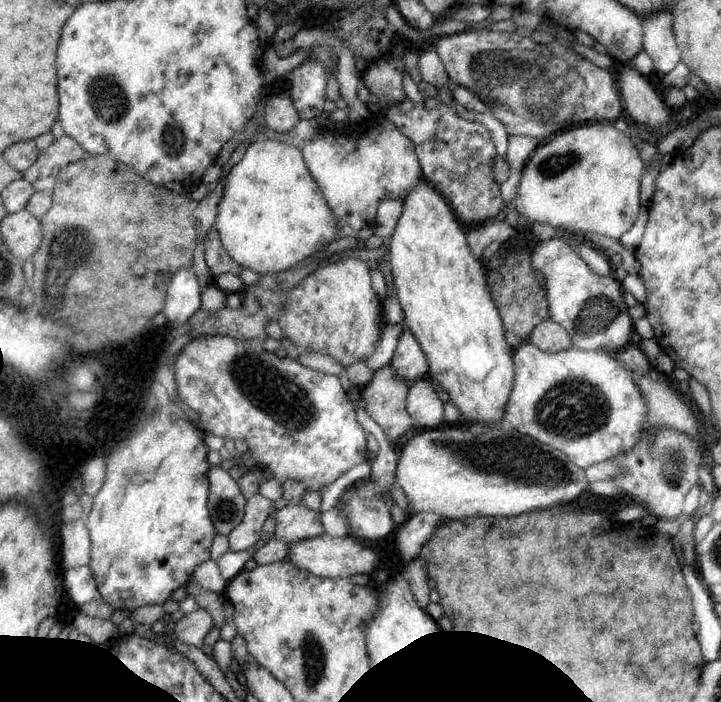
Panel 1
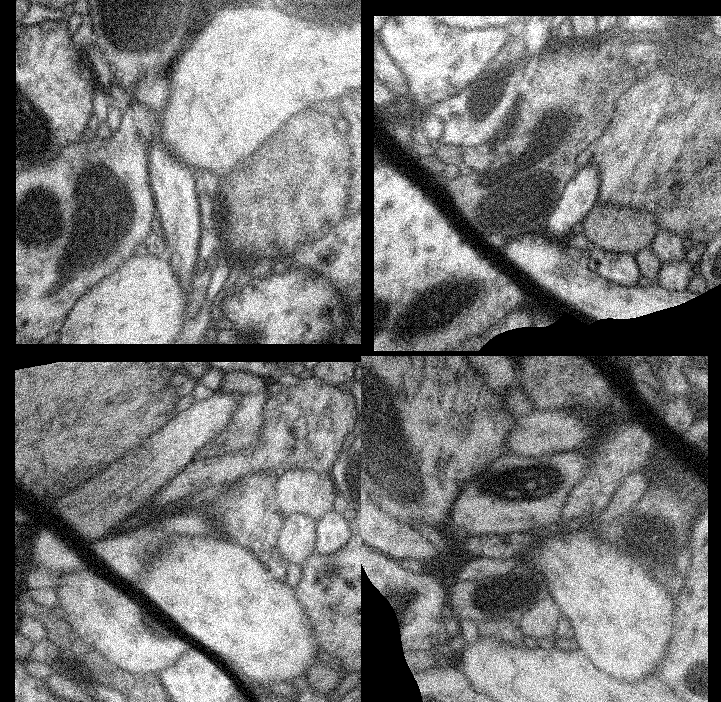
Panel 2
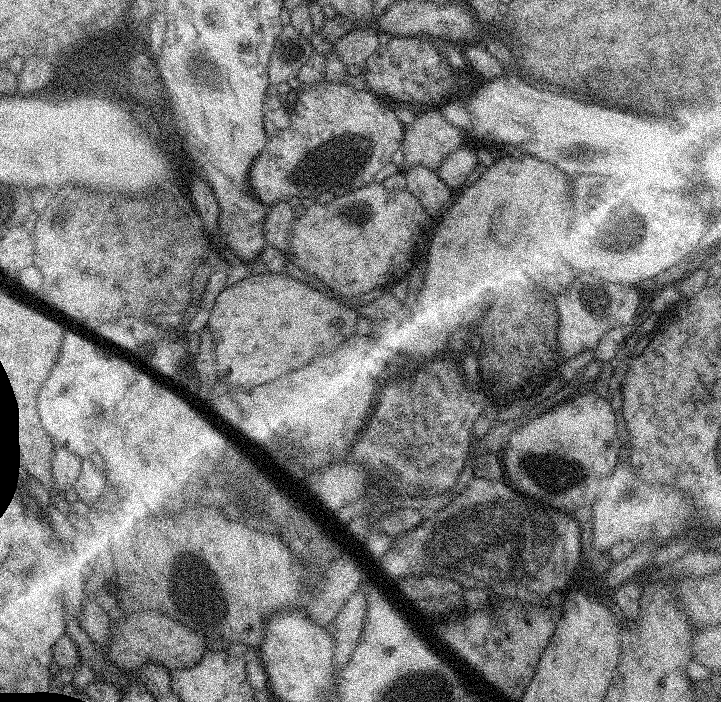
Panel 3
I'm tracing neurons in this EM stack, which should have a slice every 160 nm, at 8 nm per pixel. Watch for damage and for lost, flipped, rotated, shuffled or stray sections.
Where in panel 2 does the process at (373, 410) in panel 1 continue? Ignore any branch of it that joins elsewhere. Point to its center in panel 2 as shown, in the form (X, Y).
(299, 491)

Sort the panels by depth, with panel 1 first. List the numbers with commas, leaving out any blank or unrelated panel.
1, 3, 2

